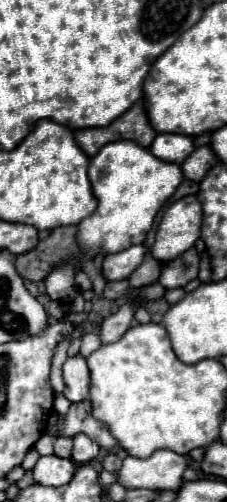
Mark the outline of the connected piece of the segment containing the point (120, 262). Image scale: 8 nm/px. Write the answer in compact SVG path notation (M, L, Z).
M144 244L140 246L130 246L128 250L122 250L118 254L110 254L104 258L102 272L106 280L124 280L128 278L142 262L146 256L148 248Z

